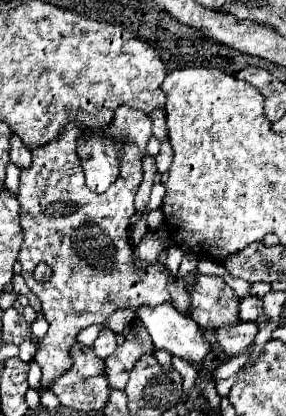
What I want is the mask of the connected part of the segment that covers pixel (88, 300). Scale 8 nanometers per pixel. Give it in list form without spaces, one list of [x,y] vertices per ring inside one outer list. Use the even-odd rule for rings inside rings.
[[[68,123],[65,133],[49,143],[49,147],[39,147],[33,151],[33,165],[21,173],[19,185],[19,205],[21,205],[21,227],[25,241],[21,245],[17,261],[21,263],[23,279],[27,287],[39,297],[43,317],[49,323],[49,331],[39,339],[35,361],[39,363],[43,377],[41,387],[57,379],[69,369],[69,349],[75,343],[79,331],[93,323],[105,323],[109,313],[119,307],[139,305],[159,305],[161,301],[171,301],[167,293],[167,283],[173,281],[163,265],[155,263],[143,271],[135,271],[131,265],[133,249],[127,243],[129,219],[135,213],[133,199],[141,183],[141,153],[131,141],[121,141],[121,171],[119,179],[105,191],[93,193],[85,185],[83,169],[77,159],[77,139],[83,135],[75,123]],[[53,203],[69,203],[75,209],[57,217],[49,217],[45,209]],[[39,261],[45,261],[53,269],[53,277],[47,283],[37,283],[33,279],[33,269]]]

